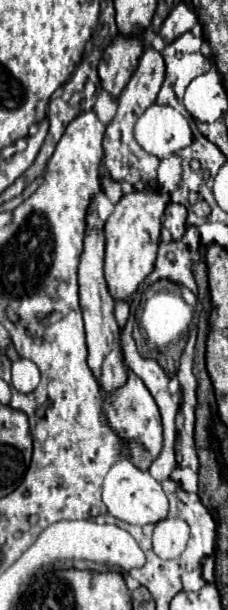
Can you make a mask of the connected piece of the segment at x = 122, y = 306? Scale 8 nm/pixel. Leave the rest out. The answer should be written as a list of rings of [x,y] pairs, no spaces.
[[[116,301],[116,321],[120,325],[120,329],[124,327],[126,319],[128,319],[128,311],[130,311],[130,301]]]

